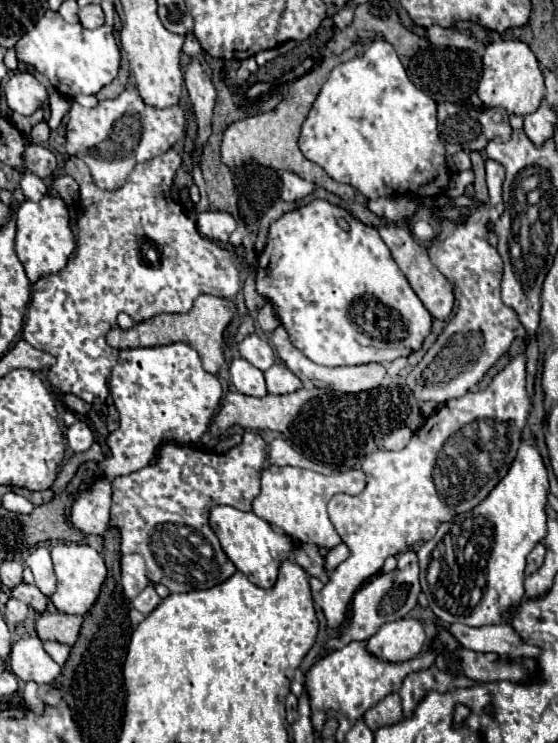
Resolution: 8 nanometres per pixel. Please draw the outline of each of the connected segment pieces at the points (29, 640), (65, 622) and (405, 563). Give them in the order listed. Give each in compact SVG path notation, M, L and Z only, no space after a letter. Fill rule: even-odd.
M20 637L12 643L10 671L22 681L52 683L60 675L60 665L44 653L38 637Z
M46 611L36 621L36 633L40 639L54 639L72 647L78 637L80 625L82 625L82 615Z
M406 551L406 553L398 555L398 567L394 571L374 575L366 585L362 585L356 591L356 595L352 599L352 615L350 615L348 625L338 635L328 639L326 651L322 655L328 655L336 649L342 649L350 641L368 641L380 629L380 625L406 617L416 607L418 595L420 595L418 559L416 559L414 551ZM354 617L356 617L356 621L354 621Z

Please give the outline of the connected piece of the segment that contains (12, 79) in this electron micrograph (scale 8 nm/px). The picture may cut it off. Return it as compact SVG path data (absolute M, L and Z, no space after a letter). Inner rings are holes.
M30 73L10 75L4 83L4 95L8 107L20 115L32 115L48 101L46 87Z

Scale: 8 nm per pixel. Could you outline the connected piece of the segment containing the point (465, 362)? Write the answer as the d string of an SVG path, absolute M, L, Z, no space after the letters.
M492 159L486 161L486 185L490 201L478 205L472 215L464 221L440 221L440 233L432 239L428 255L438 271L454 285L454 297L458 301L458 311L454 319L444 327L428 355L410 371L406 385L412 389L418 401L446 403L448 399L462 397L468 393L484 373L508 351L516 337L524 337L526 331L518 321L516 313L506 307L500 299L500 279L502 279L502 259L488 242L488 221L498 219L504 211L502 205L502 181L504 169Z

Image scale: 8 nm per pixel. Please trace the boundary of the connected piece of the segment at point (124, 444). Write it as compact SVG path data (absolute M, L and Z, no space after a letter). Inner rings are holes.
M168 343L168 345L158 345L158 347L136 347L136 349L120 351L118 363L112 369L112 377L110 377L110 393L120 413L120 427L114 433L110 433L106 441L110 447L110 459L100 463L100 479L96 479L96 483L76 499L70 513L70 521L84 535L102 535L108 529L114 477L122 477L150 465L154 457L158 455L158 449L166 443L186 445L202 437L202 433L208 429L210 419L220 403L222 387L216 375L204 371L198 353L190 345Z

